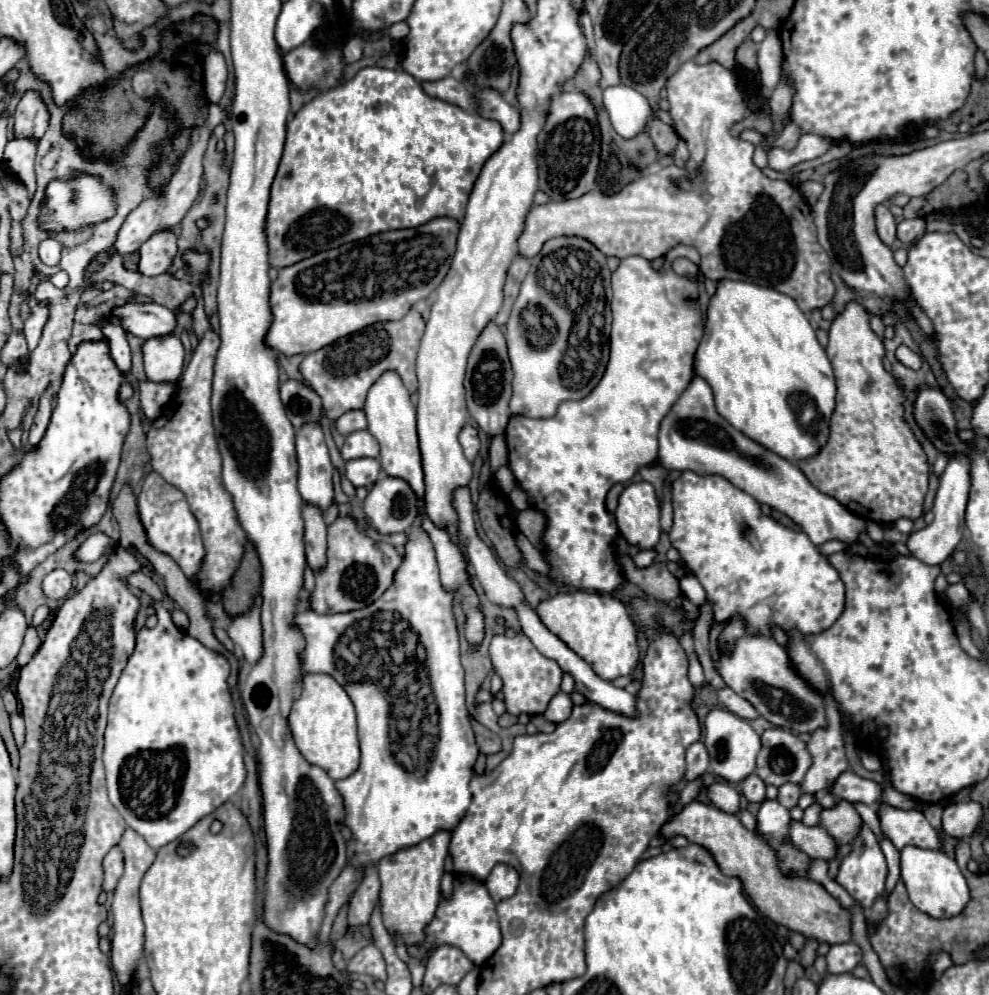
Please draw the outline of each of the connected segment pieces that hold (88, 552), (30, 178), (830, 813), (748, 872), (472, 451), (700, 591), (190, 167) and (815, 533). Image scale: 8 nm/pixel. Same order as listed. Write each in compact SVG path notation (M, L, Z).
M96 533L96 535L88 537L88 541L76 551L76 557L78 557L80 561L92 563L92 561L96 561L102 553L108 551L108 545L110 545L110 539L108 539L104 533Z
M12 137L4 151L4 161L20 181L30 191L30 197L36 191L36 175L34 175L34 157L38 149L38 139L34 137Z
M840 801L834 809L824 809L820 815L820 825L836 839L838 845L856 839L856 833L860 833L862 823L862 817L848 801Z
M690 801L660 829L660 837L664 841L670 841L676 835L684 835L690 843L698 843L708 849L720 871L724 875L738 877L752 903L774 923L794 929L804 937L814 937L820 943L826 941L834 945L850 941L850 913L842 909L840 903L820 883L804 877L786 877L778 869L776 853L772 847L762 837L748 831L736 815L724 813L702 801Z
M466 425L460 433L460 445L464 449L464 455L466 459L472 463L478 455L478 449L480 449L480 439L478 439L478 431L472 427L472 425Z
M688 573L686 577L680 579L680 587L682 587L682 593L696 605L704 605L706 603L706 593L704 593L704 587L700 585L700 581L696 581L696 577L692 573Z
M210 105L210 113L208 113L208 119L206 119L206 125L204 129L200 131L200 139L194 141L188 151L184 153L184 157L180 159L178 167L174 169L172 177L168 179L168 183L154 191L148 199L144 199L124 221L124 225L120 227L118 235L116 235L116 241L114 241L114 249L118 253L134 253L140 249L140 245L152 237L154 233L158 231L164 231L171 227L178 225L182 221L182 217L186 215L186 211L192 207L192 203L196 201L198 197L198 191L200 191L200 181L202 181L202 157L204 157L204 149L206 149L206 143L208 143L208 137L212 133L212 129L218 125L218 123L224 123L226 121L226 113L220 105Z
M698 375L690 381L688 389L662 419L658 441L658 461L664 469L720 475L728 479L732 485L752 495L758 503L766 503L788 515L804 529L814 545L822 545L830 539L854 543L858 541L858 535L866 529L864 521L850 513L842 503L814 489L794 463L752 441L744 433L734 429L724 417L720 417L714 407L710 385Z

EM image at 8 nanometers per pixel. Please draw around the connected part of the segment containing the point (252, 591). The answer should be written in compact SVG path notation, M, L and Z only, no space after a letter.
M248 543L246 555L232 579L232 585L222 591L224 611L230 617L248 613L254 605L254 597L260 593L260 559L254 547Z

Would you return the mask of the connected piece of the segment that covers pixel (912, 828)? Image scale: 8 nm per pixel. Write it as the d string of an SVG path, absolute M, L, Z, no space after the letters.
M878 803L878 819L882 833L894 843L896 849L906 845L916 845L924 849L940 849L940 833L926 821L924 813L918 809L904 811Z

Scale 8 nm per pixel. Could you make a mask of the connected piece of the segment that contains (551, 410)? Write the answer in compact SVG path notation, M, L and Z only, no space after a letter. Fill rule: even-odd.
M554 237L544 243L544 249L532 257L532 267L522 283L520 295L512 307L510 319L506 323L508 355L514 371L514 395L510 401L510 411L524 417L554 417L562 401L584 399L602 379L608 363L610 349L610 313L612 289L610 289L610 269L606 257L582 237ZM532 313L540 313L538 321L530 319Z

